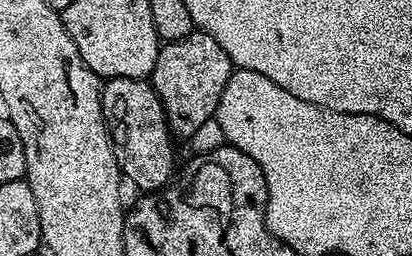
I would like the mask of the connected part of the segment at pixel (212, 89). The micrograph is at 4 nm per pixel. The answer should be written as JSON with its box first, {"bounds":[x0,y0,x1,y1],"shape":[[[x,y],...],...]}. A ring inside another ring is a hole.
{"bounds":[152,29,231,140],"shape":[[[195,29],[180,41],[159,46],[152,86],[166,110],[166,124],[179,140],[189,140],[198,126],[215,118],[220,93],[224,93],[224,85],[228,85],[231,70],[228,53],[224,53],[224,49],[220,49],[220,45],[216,45],[216,41],[203,31]]]}

